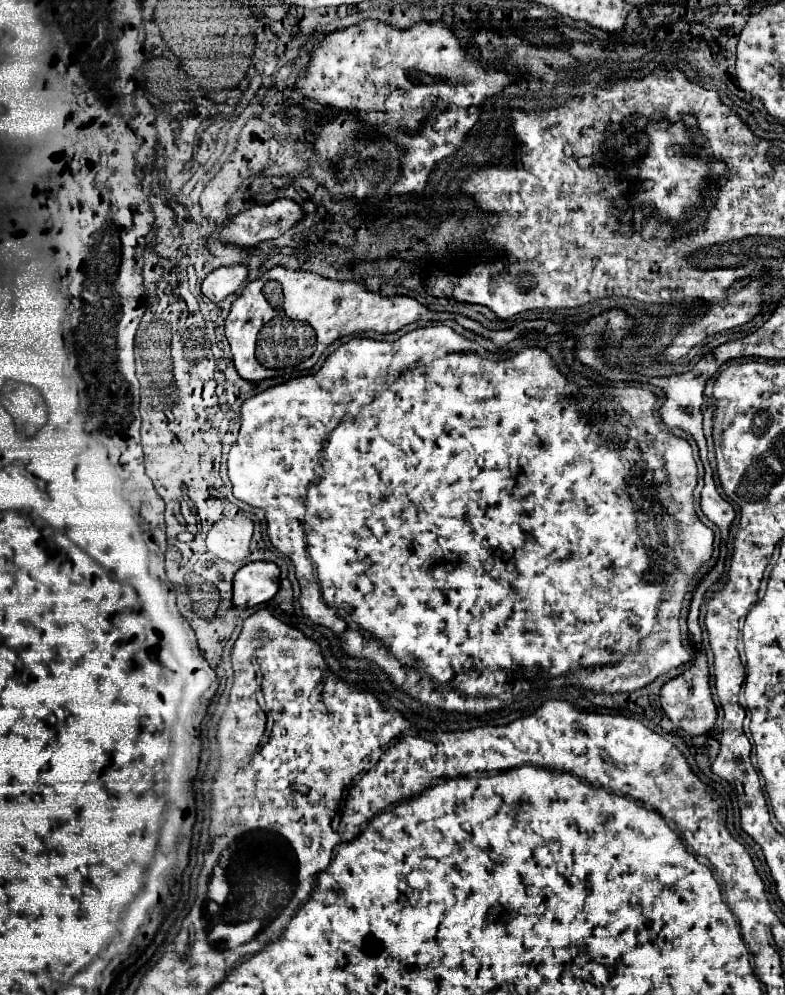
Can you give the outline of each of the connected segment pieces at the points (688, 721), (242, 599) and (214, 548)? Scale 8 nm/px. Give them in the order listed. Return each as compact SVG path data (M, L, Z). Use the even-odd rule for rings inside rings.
M696 652L696 660L692 662L692 666L686 672L682 672L680 676L668 680L662 686L660 702L662 702L662 710L672 720L672 724L682 728L684 732L688 732L692 736L706 734L714 726L714 722L716 722L716 706L712 702L710 672L708 672L708 664L706 664L706 654L704 652Z
M250 562L234 576L234 604L258 606L274 598L280 586L280 568L274 562Z
M238 514L234 518L222 518L212 524L206 536L206 546L222 560L242 562L250 552L248 548L252 540L252 530L254 522L244 514Z

